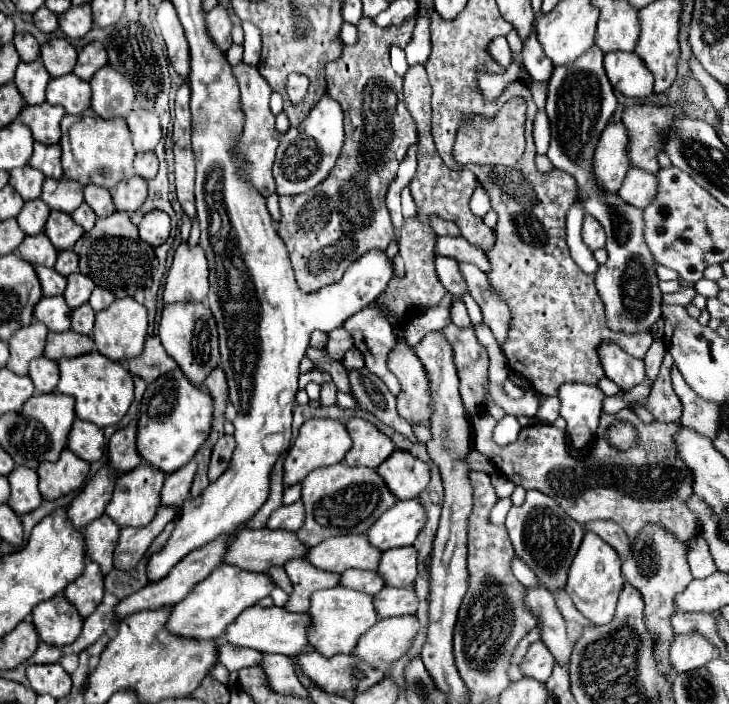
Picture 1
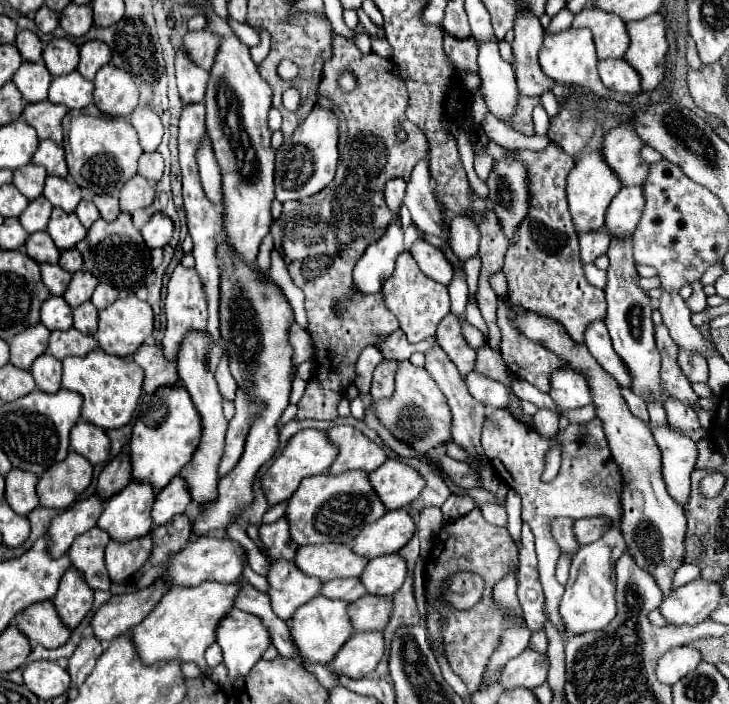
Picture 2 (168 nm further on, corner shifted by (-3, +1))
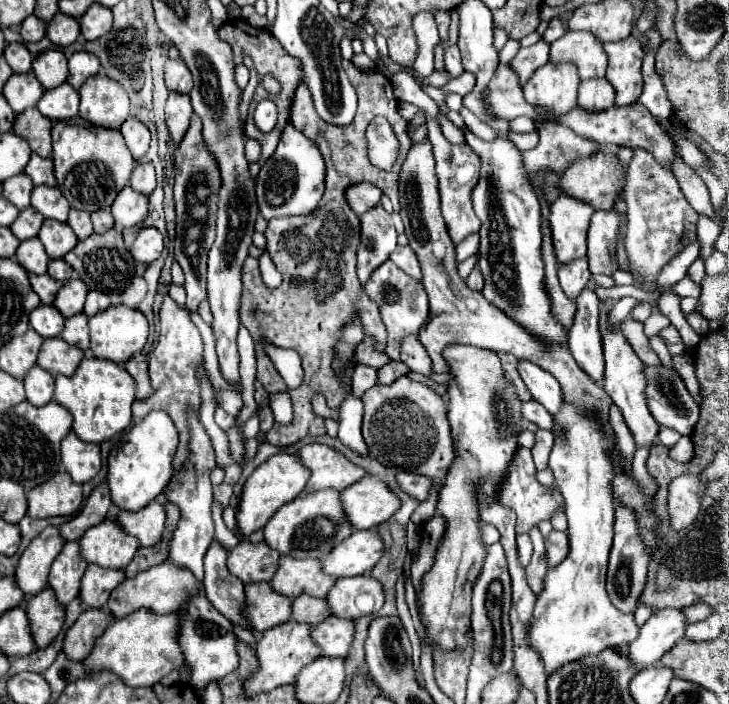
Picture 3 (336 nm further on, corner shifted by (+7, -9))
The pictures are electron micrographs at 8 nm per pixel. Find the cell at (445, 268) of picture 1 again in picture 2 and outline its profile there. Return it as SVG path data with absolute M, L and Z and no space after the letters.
M416 239L414 245L410 247L410 255L414 257L420 271L426 277L442 285L448 285L452 281L452 265L448 263L448 259L442 255L438 247L428 245L424 239Z

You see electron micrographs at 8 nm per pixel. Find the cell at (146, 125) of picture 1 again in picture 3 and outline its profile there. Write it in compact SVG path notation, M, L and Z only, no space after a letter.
M128 117L122 123L120 131L122 131L124 139L126 139L126 145L128 145L130 153L132 153L132 157L134 159L144 157L146 151L148 151L148 145L150 145L150 131L148 131L148 127L144 123L140 123L138 119Z

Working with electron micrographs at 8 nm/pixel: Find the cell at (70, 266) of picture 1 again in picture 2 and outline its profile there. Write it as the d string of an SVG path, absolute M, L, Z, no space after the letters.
M66 249L60 253L60 267L70 271L70 273L76 273L78 269L82 269L82 257L80 257L80 251L78 249Z

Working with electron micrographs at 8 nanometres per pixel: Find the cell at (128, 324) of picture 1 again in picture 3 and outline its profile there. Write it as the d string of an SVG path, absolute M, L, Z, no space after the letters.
M110 305L106 311L90 319L90 349L98 359L108 359L114 363L126 363L132 355L140 353L148 337L148 321L138 309L126 305Z

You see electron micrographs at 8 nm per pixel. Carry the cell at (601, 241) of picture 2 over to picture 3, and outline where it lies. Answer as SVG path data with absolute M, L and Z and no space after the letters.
M586 257L580 259L572 259L570 263L560 265L558 269L558 277L560 277L560 285L564 289L564 293L572 299L576 299L580 295L580 291L588 285L590 281L590 269L586 263Z

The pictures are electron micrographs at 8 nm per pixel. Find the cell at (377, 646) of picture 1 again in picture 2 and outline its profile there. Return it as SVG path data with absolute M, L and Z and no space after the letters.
M382 631L352 635L328 665L334 677L360 679L374 673L384 655Z

